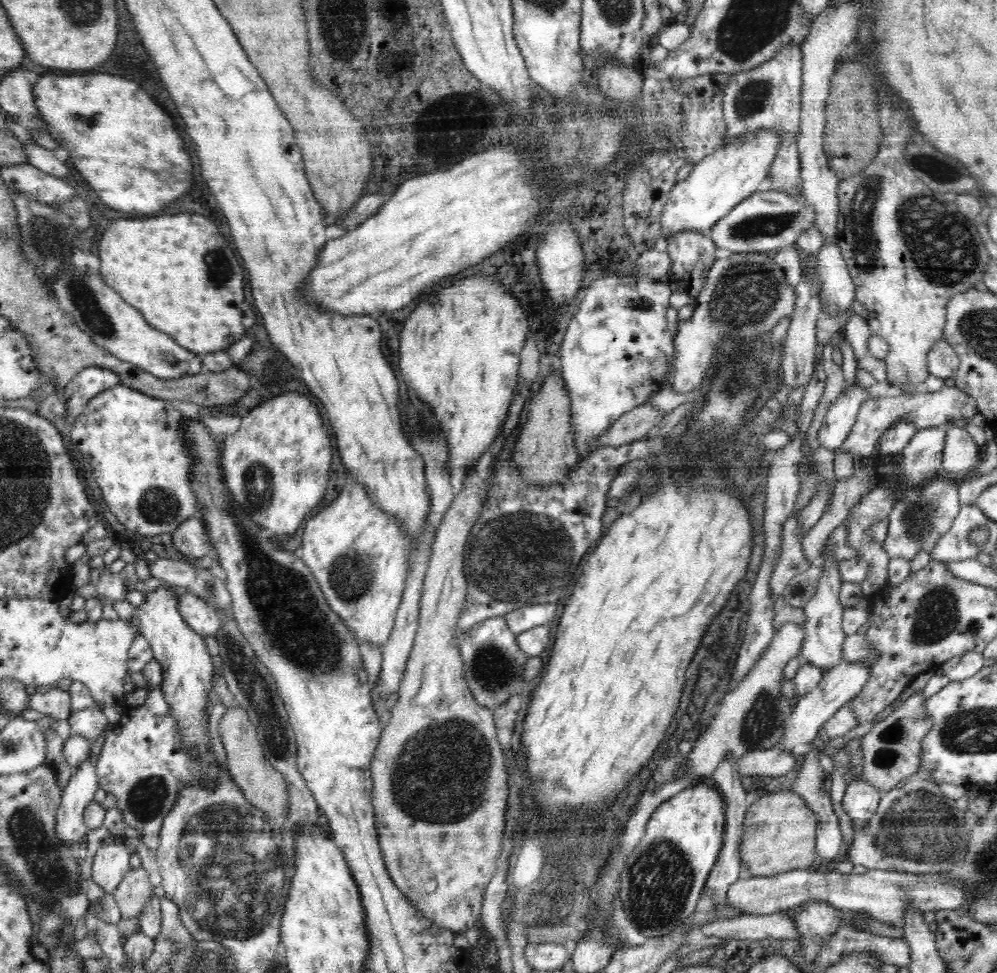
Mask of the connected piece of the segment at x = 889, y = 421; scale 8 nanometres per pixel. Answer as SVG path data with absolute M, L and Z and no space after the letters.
M887 382L872 385L868 392L871 398L862 403L857 414L856 422L848 434L848 438L842 442L838 450L851 452L857 460L858 467L866 466L868 457L876 448L882 434L896 422L911 422L918 429L928 427L945 427L951 423L961 423L962 420L971 418L979 413L974 400L958 387L944 386L942 390L930 393L926 390L916 390L916 393L904 393L900 388L891 386Z

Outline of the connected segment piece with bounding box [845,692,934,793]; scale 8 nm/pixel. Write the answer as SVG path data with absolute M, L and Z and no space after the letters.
M916 692L903 703L899 703L895 711L886 718L878 721L862 738L862 759L852 760L846 775L849 783L856 772L862 775L870 785L887 792L903 782L904 779L915 775L921 762L922 740L932 728L932 717L926 711L926 700L923 692Z

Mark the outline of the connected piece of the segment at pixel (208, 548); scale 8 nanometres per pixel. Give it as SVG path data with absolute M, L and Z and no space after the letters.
M199 516L187 519L176 531L171 533L174 548L182 555L201 559L213 550L206 523Z

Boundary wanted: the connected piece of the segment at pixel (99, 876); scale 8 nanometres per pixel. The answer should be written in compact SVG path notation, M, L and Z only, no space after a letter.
M111 835L108 838L93 857L91 879L106 893L112 893L131 869L132 848L122 836Z

